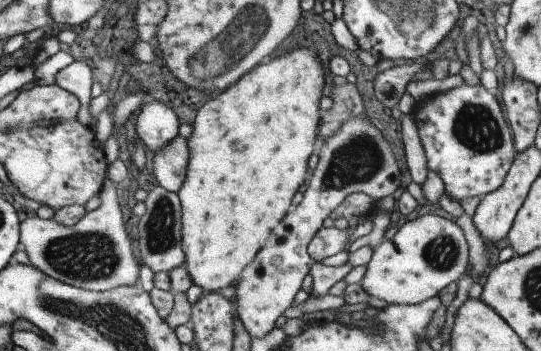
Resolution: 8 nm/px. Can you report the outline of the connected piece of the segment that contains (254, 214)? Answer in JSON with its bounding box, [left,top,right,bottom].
[178,47,323,292]

